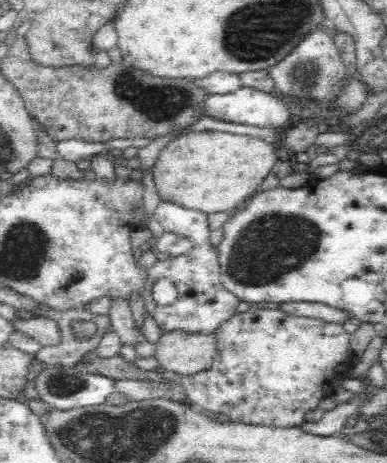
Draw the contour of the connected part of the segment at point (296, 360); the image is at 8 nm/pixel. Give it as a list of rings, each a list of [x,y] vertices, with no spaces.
[[[249,308],[247,311],[235,314],[225,323],[221,324],[216,330],[216,353],[212,367],[194,373],[190,376],[178,376],[176,382],[181,384],[181,388],[185,390],[189,403],[198,410],[211,411],[211,413],[225,413],[230,421],[240,424],[251,425],[268,425],[275,428],[291,428],[300,426],[303,421],[303,415],[309,410],[317,408],[319,401],[324,397],[332,394],[333,387],[341,386],[341,381],[347,377],[347,369],[351,366],[351,359],[345,355],[345,351],[349,349],[350,333],[343,328],[342,323],[329,323],[320,319],[295,316],[273,308],[256,309]]]

